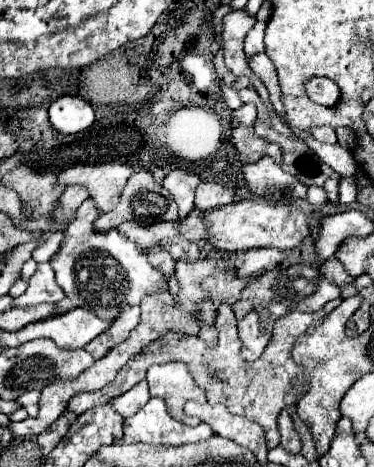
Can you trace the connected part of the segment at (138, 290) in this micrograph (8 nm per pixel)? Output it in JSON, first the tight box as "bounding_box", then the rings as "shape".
{"bounding_box":[53,199,167,317],"shape":[[[87,199],[77,209],[75,219],[65,229],[65,237],[61,241],[61,249],[53,255],[53,271],[57,285],[65,291],[75,307],[91,309],[99,317],[117,317],[121,307],[135,305],[141,301],[145,293],[151,289],[167,289],[165,277],[151,267],[145,253],[139,253],[139,247],[133,241],[127,241],[119,231],[95,233],[93,221],[99,213],[93,207],[93,201]]]}

